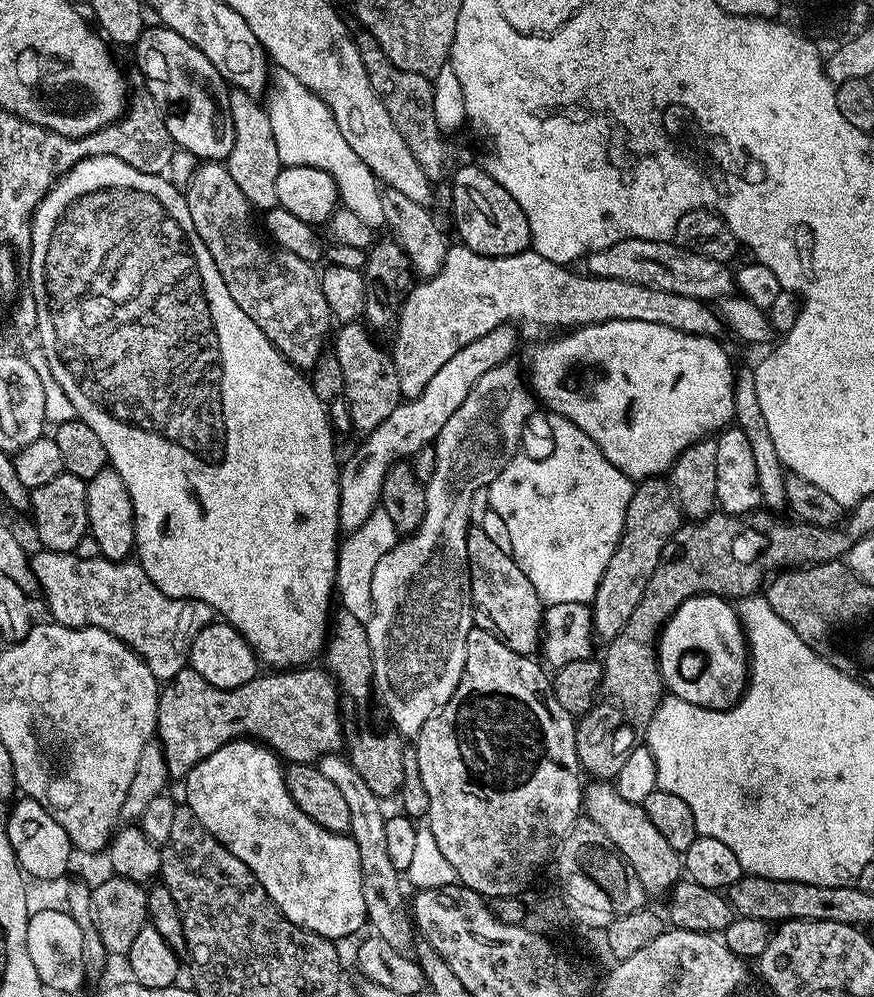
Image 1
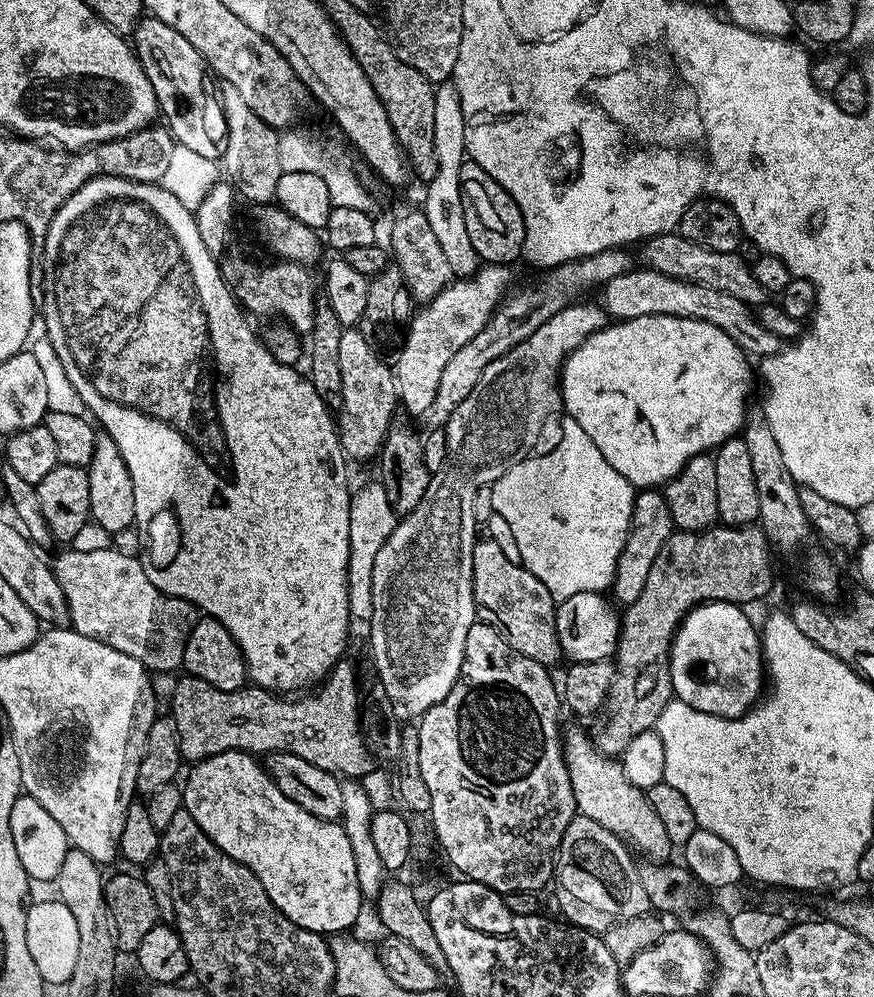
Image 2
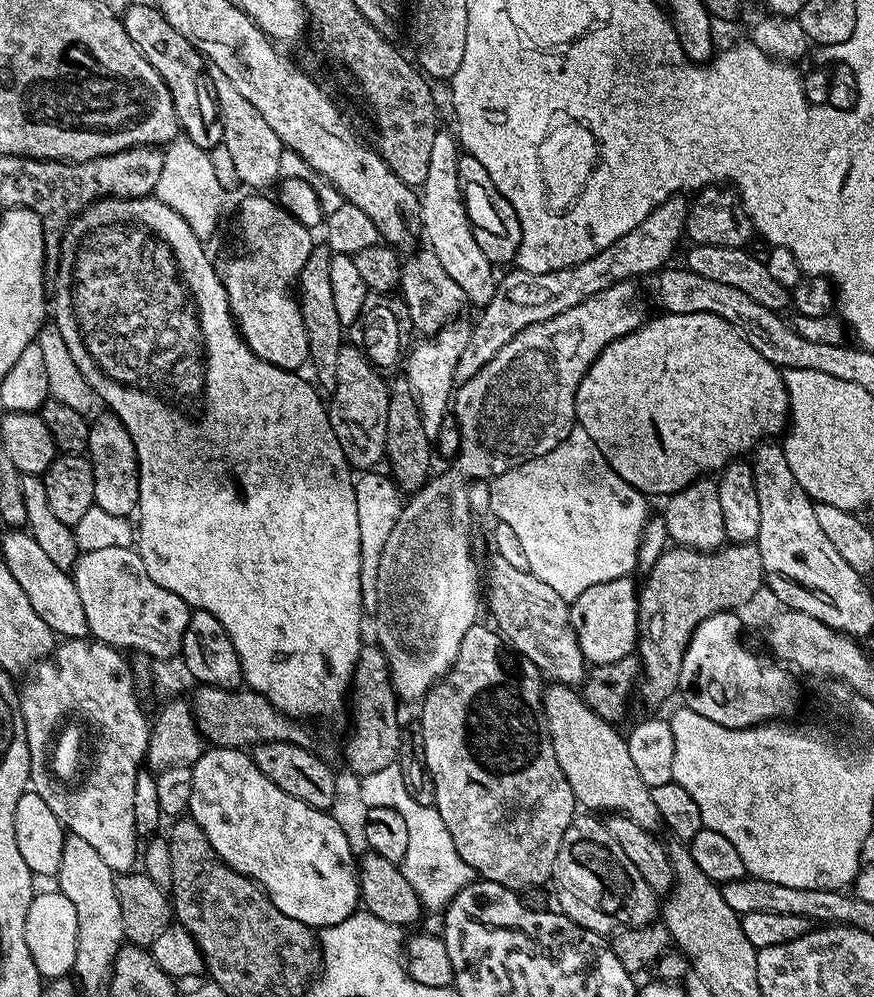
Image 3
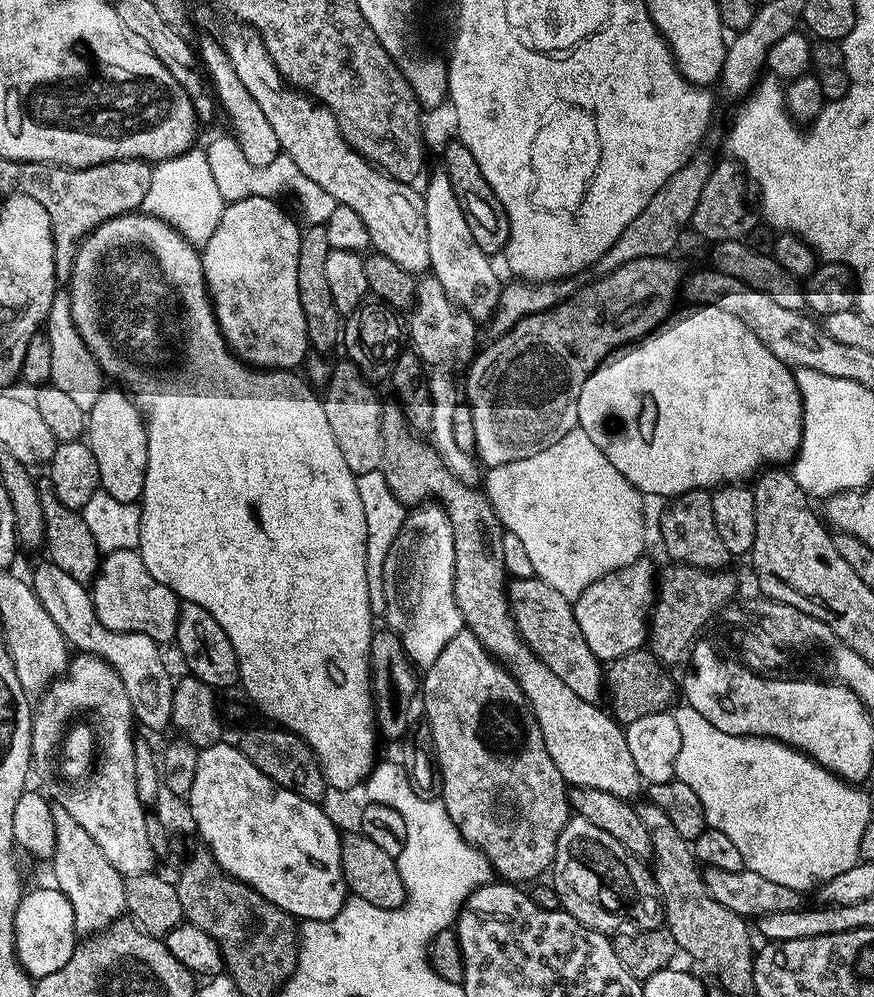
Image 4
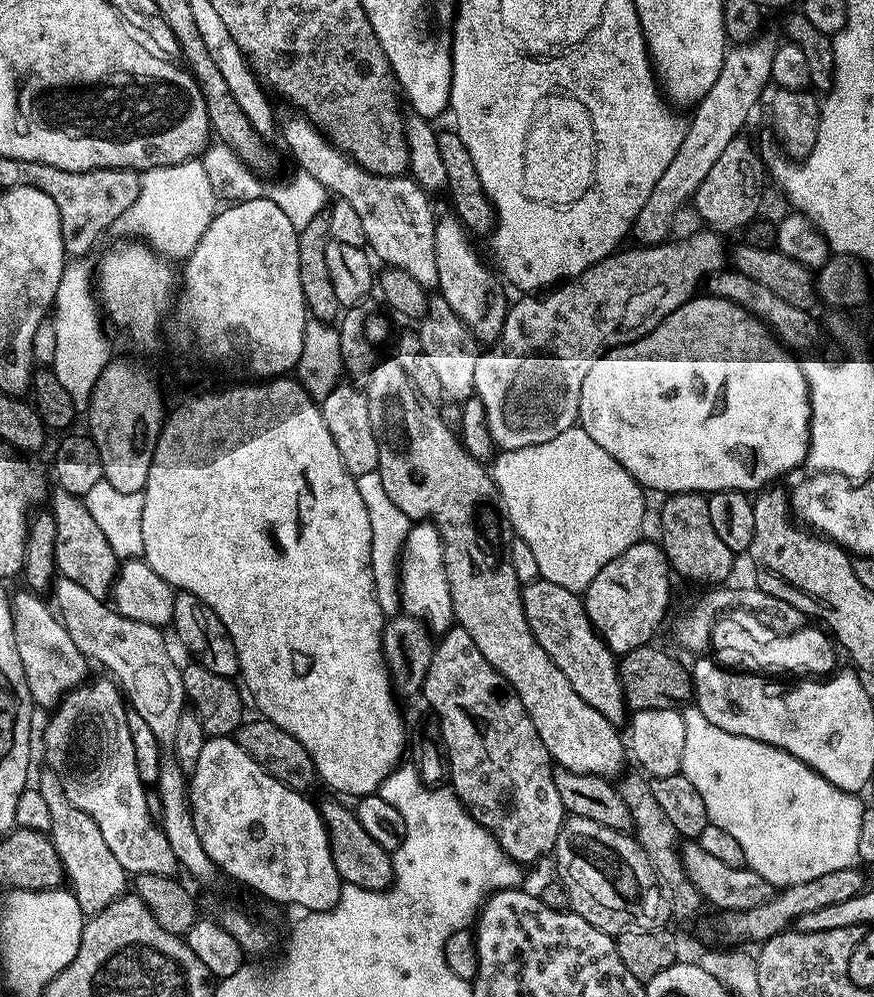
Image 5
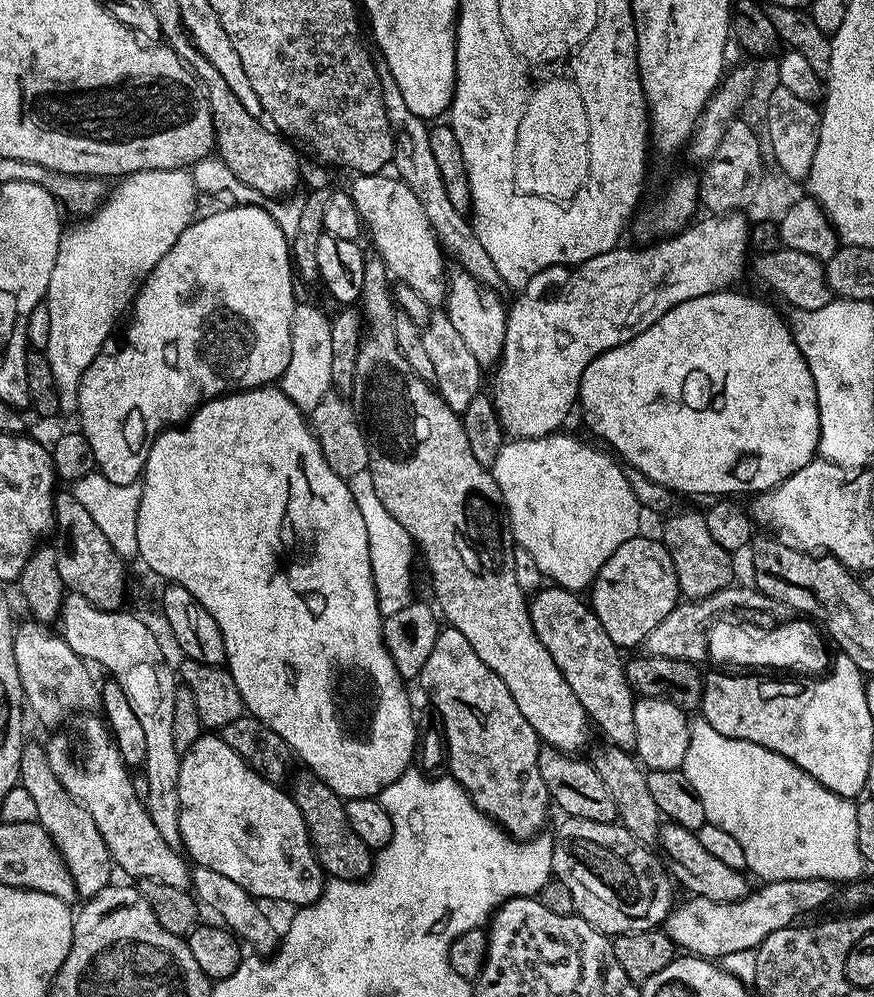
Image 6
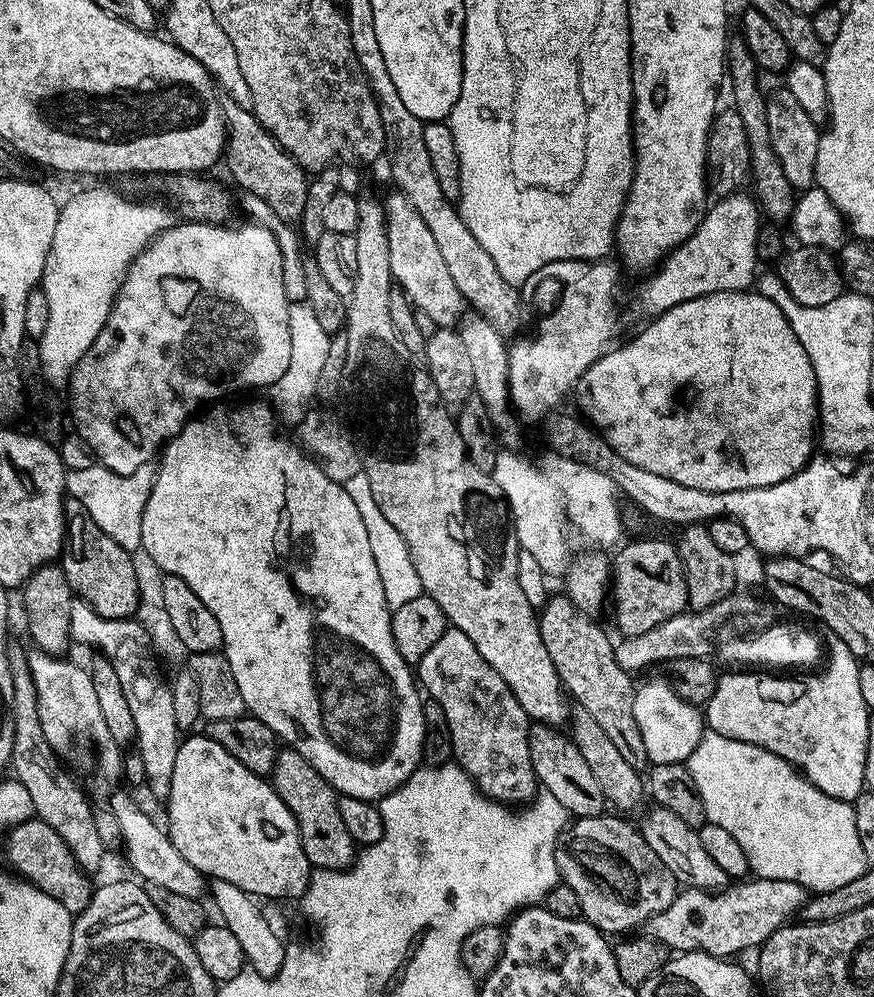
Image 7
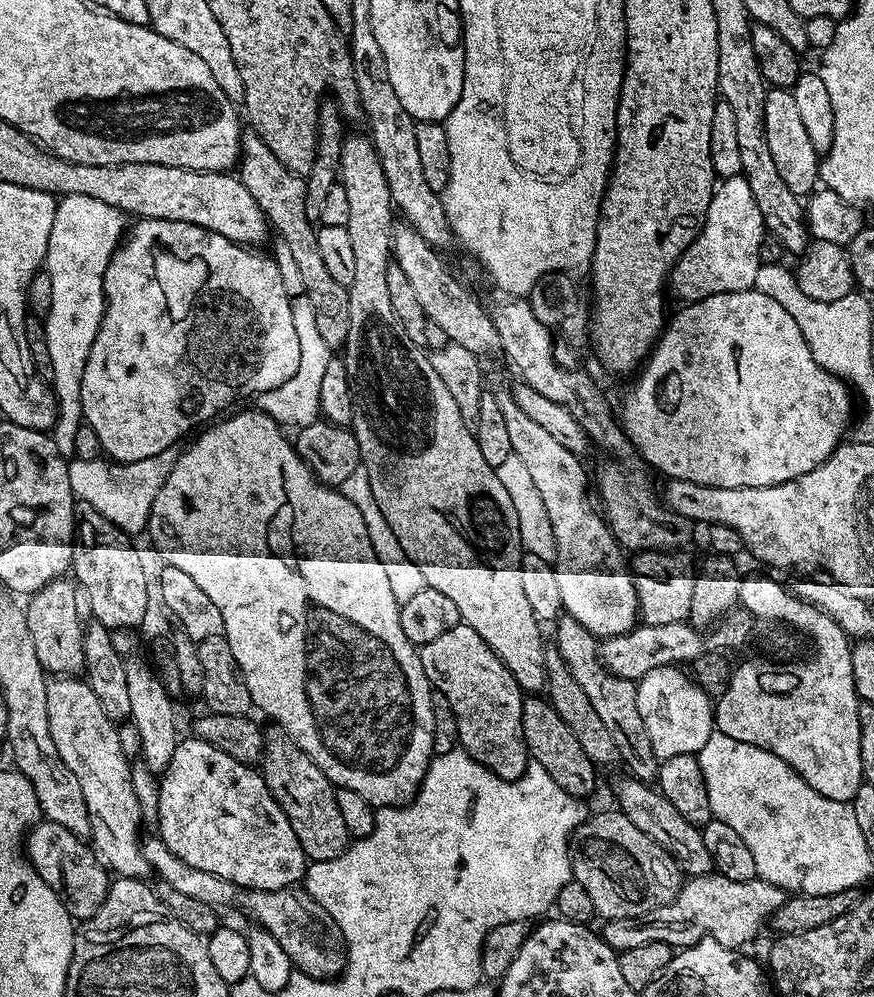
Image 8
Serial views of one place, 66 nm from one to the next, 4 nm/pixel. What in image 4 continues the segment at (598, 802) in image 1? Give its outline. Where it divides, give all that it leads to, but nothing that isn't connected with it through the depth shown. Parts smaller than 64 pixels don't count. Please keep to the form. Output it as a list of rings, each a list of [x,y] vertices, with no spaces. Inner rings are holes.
[[[399,403],[383,405],[380,413],[382,426],[382,442],[384,443],[384,459],[382,471],[388,488],[397,502],[405,506],[415,506],[428,501],[439,502],[448,512],[450,526],[454,530],[454,596],[458,602],[458,610],[464,619],[464,627],[469,628],[482,642],[482,646],[495,656],[499,663],[508,669],[508,673],[516,679],[522,694],[532,707],[534,718],[542,730],[542,742],[546,742],[546,750],[550,750],[550,758],[554,758],[554,766],[562,774],[565,785],[572,788],[593,788],[602,790],[606,794],[614,794],[625,798],[633,798],[642,792],[642,781],[638,774],[638,766],[634,766],[634,757],[630,754],[630,746],[626,742],[626,731],[612,718],[605,709],[600,709],[599,703],[584,700],[550,666],[543,664],[530,650],[530,646],[520,636],[516,623],[512,617],[512,610],[508,606],[508,590],[506,587],[506,573],[502,562],[502,538],[505,529],[502,527],[494,506],[487,495],[479,487],[471,488],[463,484],[457,473],[452,472],[444,465],[442,458],[429,446],[424,444],[408,429],[409,417]]]

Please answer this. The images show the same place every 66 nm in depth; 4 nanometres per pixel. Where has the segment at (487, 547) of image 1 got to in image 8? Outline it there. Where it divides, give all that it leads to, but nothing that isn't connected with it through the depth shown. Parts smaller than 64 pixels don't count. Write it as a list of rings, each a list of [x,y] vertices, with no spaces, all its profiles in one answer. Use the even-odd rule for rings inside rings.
[[[567,614],[555,621],[556,640],[554,647],[560,651],[570,674],[574,674],[574,682],[582,686],[586,698],[594,705],[598,718],[610,730],[610,738],[614,738],[614,746],[618,750],[622,764],[637,780],[652,782],[657,779],[661,760],[654,754],[654,746],[650,746],[650,734],[646,734],[646,722],[642,722],[642,714],[638,714],[637,681],[616,677],[600,659],[600,644],[597,637],[586,630],[580,622]]]

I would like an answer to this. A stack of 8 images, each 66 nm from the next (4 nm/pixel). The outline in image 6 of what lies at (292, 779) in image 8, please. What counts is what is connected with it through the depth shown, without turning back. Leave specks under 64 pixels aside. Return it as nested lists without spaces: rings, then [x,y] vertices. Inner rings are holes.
[[[304,770],[301,773],[301,776],[293,778],[290,795],[308,827],[308,839],[312,841],[312,851],[316,853],[321,869],[337,880],[363,880],[372,870],[373,849],[367,848],[362,838],[354,834],[344,814],[341,797],[336,796],[334,790],[326,786],[326,782],[322,782],[311,772]]]

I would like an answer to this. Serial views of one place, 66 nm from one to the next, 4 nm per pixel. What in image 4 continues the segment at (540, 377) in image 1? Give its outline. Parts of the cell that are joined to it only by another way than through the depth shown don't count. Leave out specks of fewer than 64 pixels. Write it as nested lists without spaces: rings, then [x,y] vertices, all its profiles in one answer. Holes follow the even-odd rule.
[[[702,304],[692,306],[681,316],[673,315],[663,321],[654,332],[648,333],[643,340],[617,351],[607,357],[603,364],[598,365],[586,378],[582,386],[582,394],[578,394],[578,427],[586,434],[590,434],[590,442],[610,458],[610,466],[618,470],[626,479],[635,486],[645,497],[668,496],[675,498],[683,492],[693,492],[696,488],[705,490],[713,486],[723,486],[729,482],[739,481],[740,476],[755,477],[765,466],[780,466],[791,461],[800,451],[800,440],[804,436],[806,427],[806,405],[800,400],[799,388],[793,369],[782,363],[742,322],[727,310],[720,310],[718,306]]]

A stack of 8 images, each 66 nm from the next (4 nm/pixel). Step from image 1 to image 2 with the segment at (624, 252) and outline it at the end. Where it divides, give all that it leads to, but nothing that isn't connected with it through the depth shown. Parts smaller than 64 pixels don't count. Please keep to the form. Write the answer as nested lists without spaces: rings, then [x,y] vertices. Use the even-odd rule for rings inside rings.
[[[666,232],[663,236],[654,236],[643,241],[640,252],[643,267],[666,274],[670,278],[689,280],[702,286],[710,286],[710,290],[722,290],[722,294],[730,294],[743,304],[759,306],[769,299],[770,294],[752,277],[752,265],[747,264],[736,252],[719,252],[706,250],[706,246],[698,246],[676,232]]]

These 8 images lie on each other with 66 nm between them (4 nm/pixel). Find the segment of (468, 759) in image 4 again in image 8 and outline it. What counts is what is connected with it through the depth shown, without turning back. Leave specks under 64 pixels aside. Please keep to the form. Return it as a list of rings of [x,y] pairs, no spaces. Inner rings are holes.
[[[462,622],[446,630],[446,634],[434,638],[434,642],[426,642],[419,649],[419,654],[422,670],[428,676],[429,685],[435,691],[444,694],[453,708],[457,718],[459,747],[501,779],[517,780],[527,770],[530,757],[522,734],[522,706],[525,697],[514,674],[510,674],[510,670],[500,661],[498,654],[494,654],[494,650],[486,646],[486,642],[482,642],[482,638],[478,638],[478,634],[474,634],[474,630],[470,630],[470,626]]]

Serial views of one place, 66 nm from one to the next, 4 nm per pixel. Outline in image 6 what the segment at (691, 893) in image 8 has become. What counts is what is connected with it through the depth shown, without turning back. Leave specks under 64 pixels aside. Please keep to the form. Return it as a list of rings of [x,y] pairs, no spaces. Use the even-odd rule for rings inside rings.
[[[822,878],[801,880],[770,880],[753,887],[738,901],[716,902],[688,898],[685,904],[677,903],[668,913],[666,935],[677,949],[694,956],[717,958],[736,956],[739,952],[751,953],[774,930],[793,927],[799,916],[808,916],[823,904],[833,903],[833,881]],[[833,888],[833,892],[832,892]]]

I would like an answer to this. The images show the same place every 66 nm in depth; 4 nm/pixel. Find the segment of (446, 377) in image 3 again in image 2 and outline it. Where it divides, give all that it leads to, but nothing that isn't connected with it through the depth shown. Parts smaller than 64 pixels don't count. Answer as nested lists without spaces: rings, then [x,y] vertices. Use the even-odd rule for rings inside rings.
[[[503,264],[481,266],[467,278],[453,279],[448,287],[427,301],[424,308],[413,315],[403,337],[404,345],[394,359],[396,374],[396,390],[399,403],[412,416],[423,417],[434,402],[434,394],[438,394],[438,382],[442,378],[442,370],[446,370],[446,362],[486,326],[486,322],[496,312],[506,293],[509,291],[509,269]]]

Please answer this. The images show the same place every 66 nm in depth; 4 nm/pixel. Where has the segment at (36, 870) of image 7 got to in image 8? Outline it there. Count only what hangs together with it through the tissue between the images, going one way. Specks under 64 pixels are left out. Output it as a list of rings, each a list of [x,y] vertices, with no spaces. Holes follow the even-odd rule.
[[[41,819],[26,837],[26,855],[40,877],[60,893],[73,921],[83,922],[98,914],[108,893],[110,872],[85,837],[70,834],[70,830],[58,826],[58,822]]]

